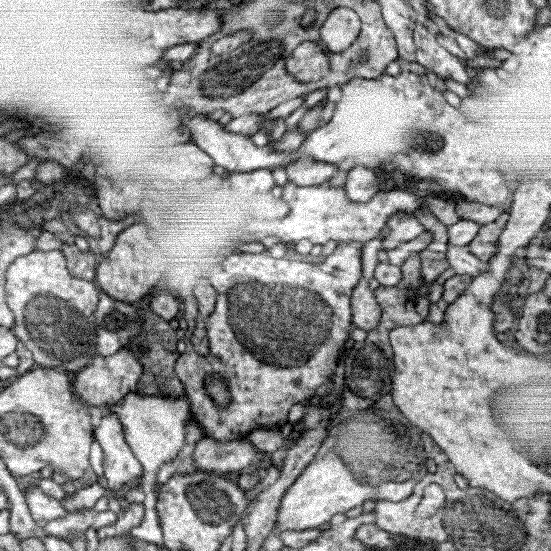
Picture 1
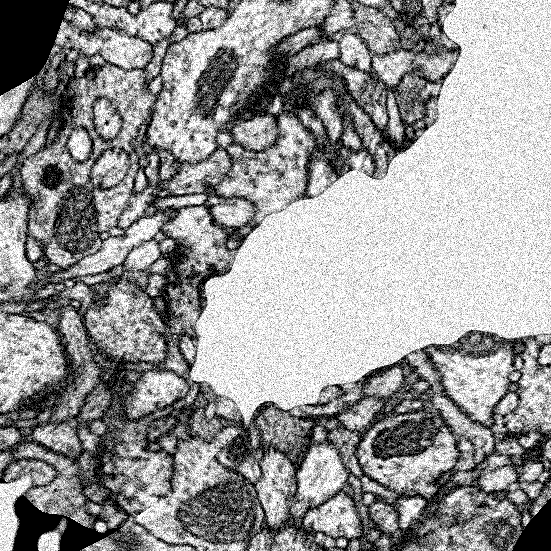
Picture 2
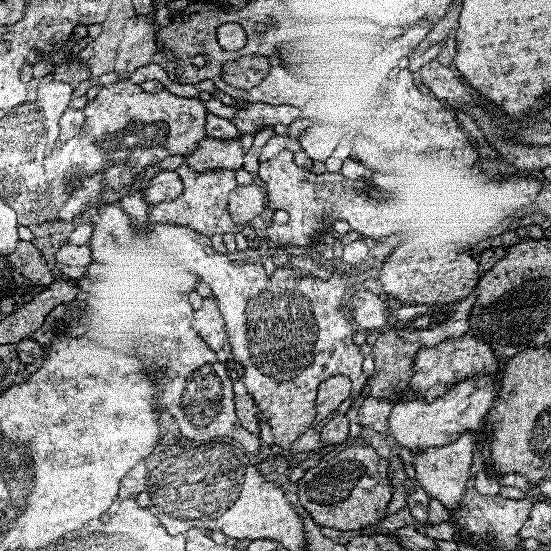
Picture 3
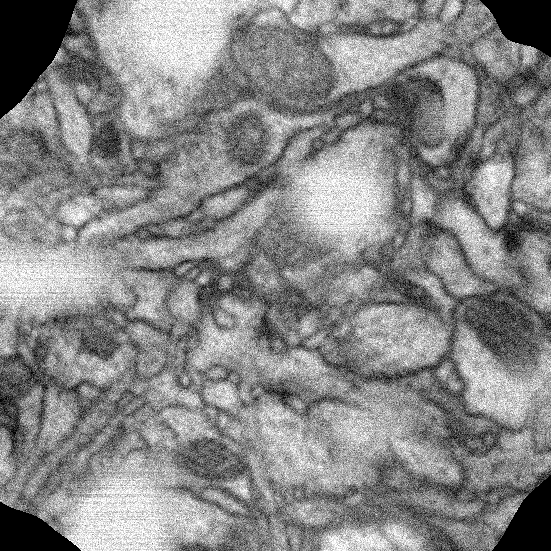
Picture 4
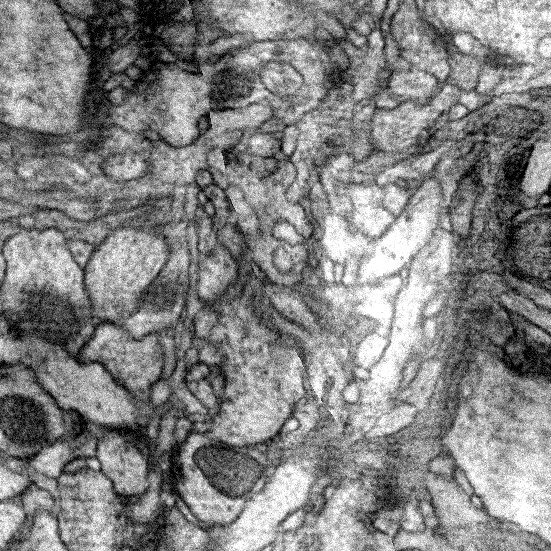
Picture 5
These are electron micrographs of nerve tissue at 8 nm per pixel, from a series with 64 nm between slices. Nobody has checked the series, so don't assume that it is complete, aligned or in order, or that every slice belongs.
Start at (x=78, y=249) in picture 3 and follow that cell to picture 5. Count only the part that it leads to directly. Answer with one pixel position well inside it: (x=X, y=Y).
(x=439, y=253)

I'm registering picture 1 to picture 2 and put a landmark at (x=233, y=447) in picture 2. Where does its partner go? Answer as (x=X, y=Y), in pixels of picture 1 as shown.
(x=120, y=316)

